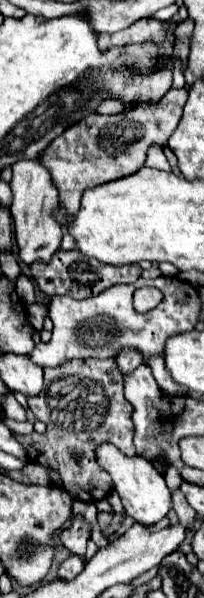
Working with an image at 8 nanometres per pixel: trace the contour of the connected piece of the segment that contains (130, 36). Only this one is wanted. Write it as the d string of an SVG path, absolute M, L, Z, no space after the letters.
M148 17L148 19L140 19L136 21L134 25L130 25L128 29L124 31L118 31L114 35L108 35L108 33L102 33L98 43L100 43L100 49L106 49L106 47L112 47L112 45L126 45L126 43L136 43L136 41L146 41L146 39L154 39L156 43L162 43L164 45L164 57L170 55L170 49L172 49L172 37L170 33L166 31L166 23L154 19L154 17Z

